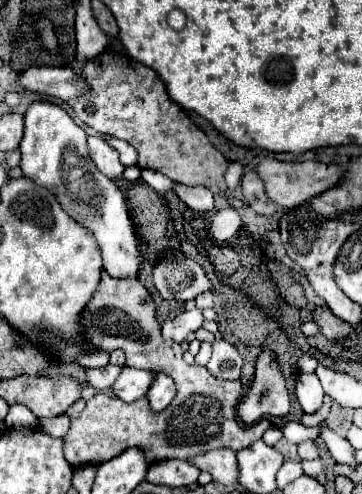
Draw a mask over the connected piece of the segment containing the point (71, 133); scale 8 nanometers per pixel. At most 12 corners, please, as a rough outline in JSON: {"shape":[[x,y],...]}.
{"shape":[[52,102],[24,114],[20,168],[94,234],[104,270],[142,250],[86,132]]}

